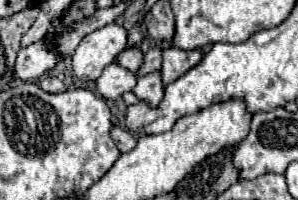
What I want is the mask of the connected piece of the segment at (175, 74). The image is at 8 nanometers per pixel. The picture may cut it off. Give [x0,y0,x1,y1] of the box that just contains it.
[161,46,203,86]

